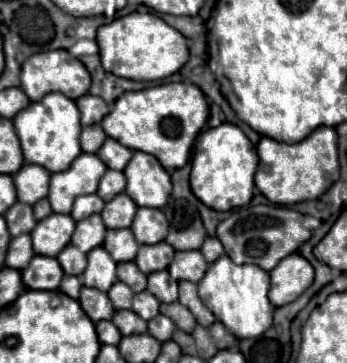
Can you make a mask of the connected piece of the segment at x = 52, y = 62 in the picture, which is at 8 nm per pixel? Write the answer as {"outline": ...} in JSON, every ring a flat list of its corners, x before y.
{"outline":[[48,50,48,52,32,54,22,64,22,76,20,78,22,78,22,90,26,92,26,96,32,102,42,100,48,92,62,92,68,98,76,100,82,94,86,94,90,88,90,72,86,70,86,66,78,58,72,58,68,54,68,50]]}

